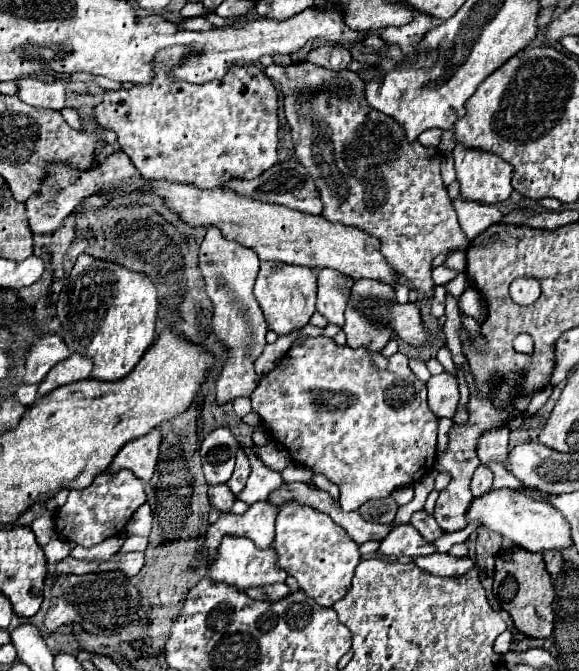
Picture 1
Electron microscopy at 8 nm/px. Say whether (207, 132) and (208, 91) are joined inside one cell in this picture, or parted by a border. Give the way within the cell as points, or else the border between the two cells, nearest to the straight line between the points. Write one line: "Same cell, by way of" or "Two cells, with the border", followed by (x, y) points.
Same cell, by way of (218, 104)

